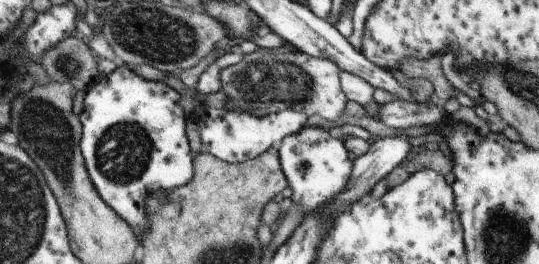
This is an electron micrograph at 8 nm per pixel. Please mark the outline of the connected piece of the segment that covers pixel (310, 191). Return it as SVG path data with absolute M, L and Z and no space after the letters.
M304 126L298 133L286 136L278 144L277 150L282 171L294 191L292 200L300 203L306 214L319 212L320 208L335 200L350 180L353 162L348 157L349 151L341 139L334 138L323 126Z

